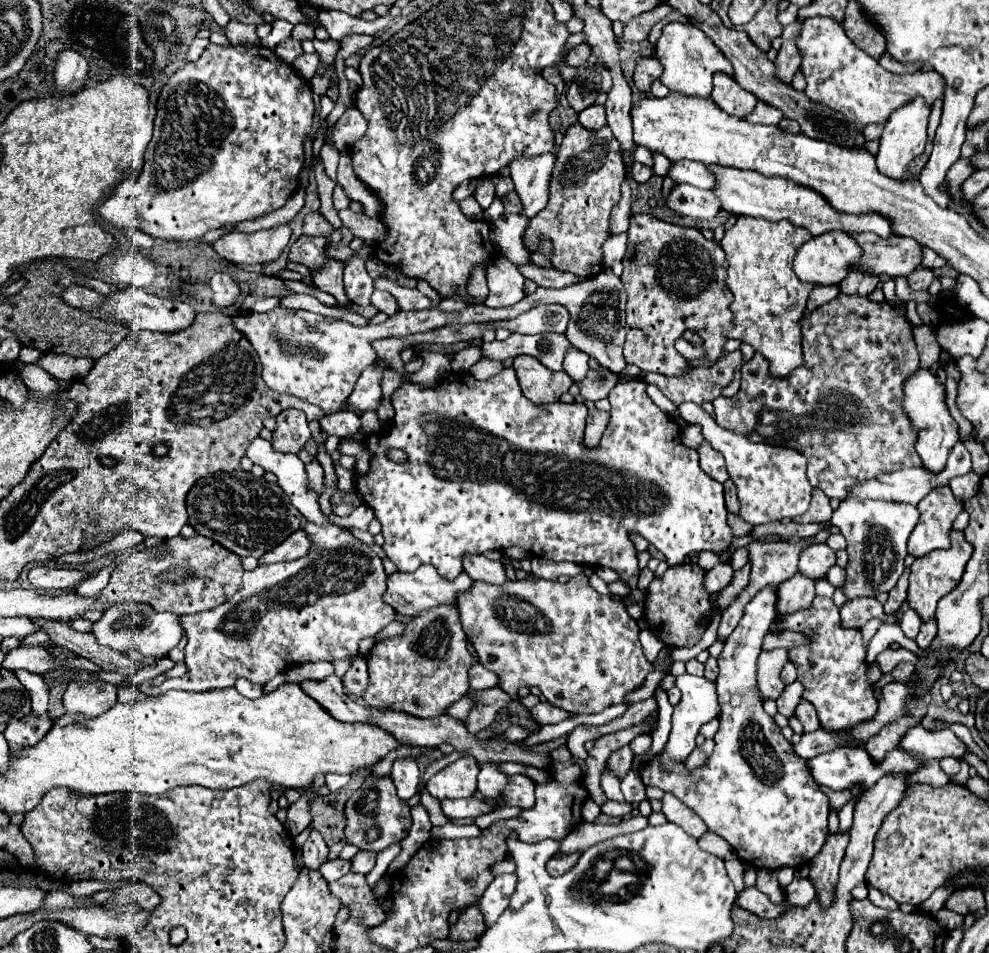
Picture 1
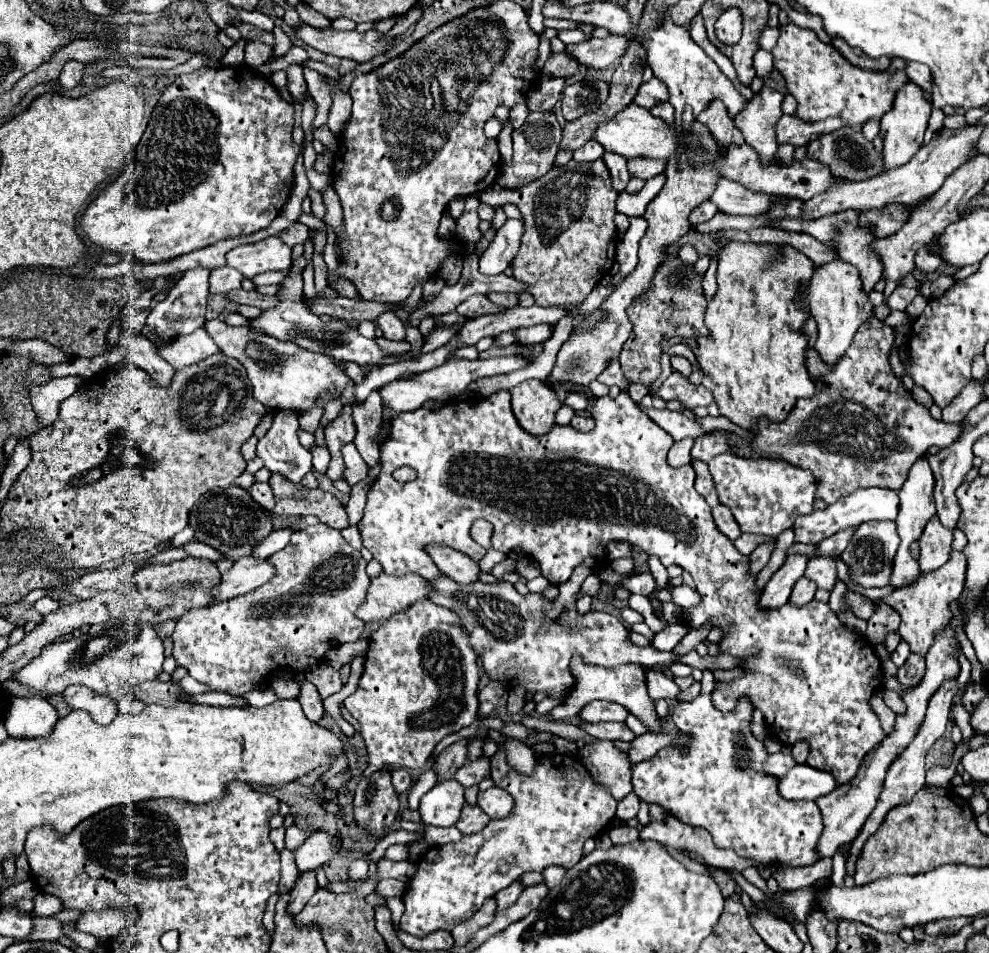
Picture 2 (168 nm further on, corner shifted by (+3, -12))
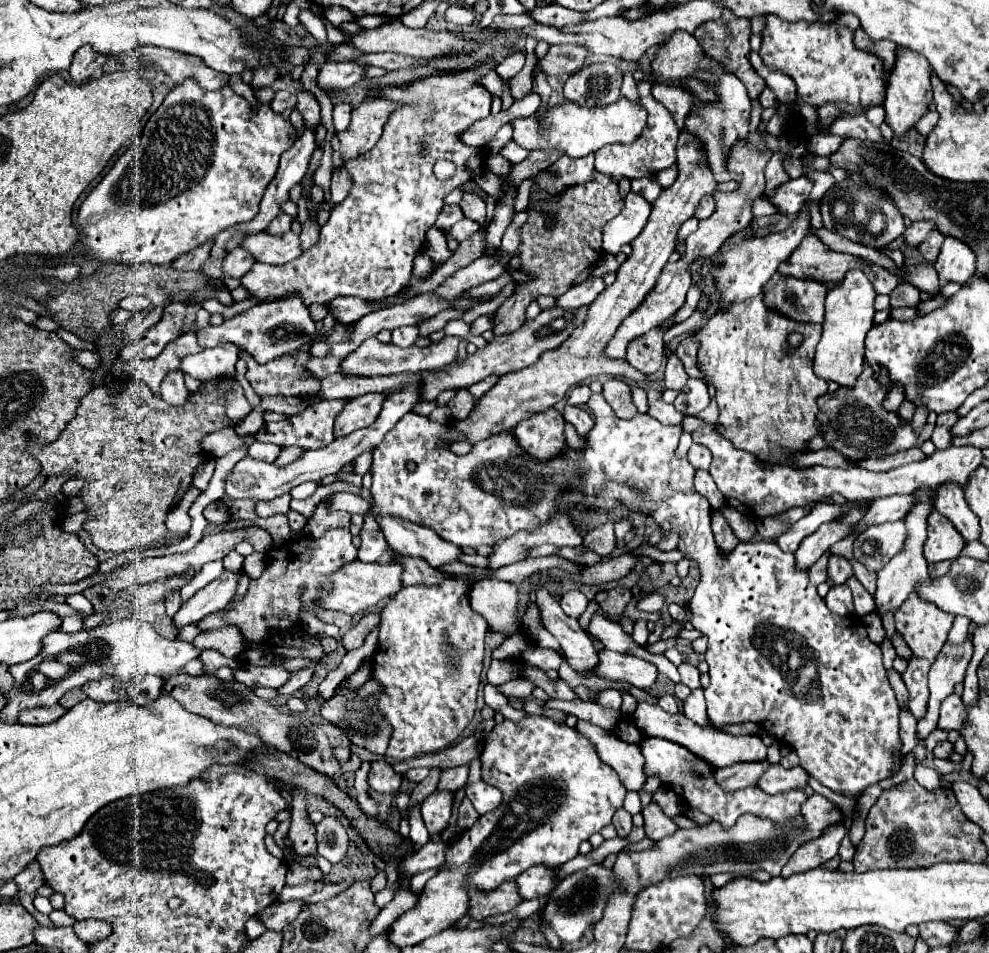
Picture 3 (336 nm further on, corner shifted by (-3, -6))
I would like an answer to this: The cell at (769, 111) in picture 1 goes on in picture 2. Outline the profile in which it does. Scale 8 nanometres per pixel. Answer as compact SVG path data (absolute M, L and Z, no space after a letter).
M783 115L777 121L777 143L791 143L791 145L807 145L809 141L833 133L837 129L845 127L845 123L837 117L829 117L815 123L805 123L797 115Z

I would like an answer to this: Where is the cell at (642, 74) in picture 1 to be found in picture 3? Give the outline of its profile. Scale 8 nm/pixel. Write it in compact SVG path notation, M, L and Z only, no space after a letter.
M655 83L651 89L651 95L669 109L669 113L673 115L673 119L677 121L679 129L683 131L683 121L685 117L693 111L693 101L687 95L687 91L675 87L675 85L667 85L667 83Z

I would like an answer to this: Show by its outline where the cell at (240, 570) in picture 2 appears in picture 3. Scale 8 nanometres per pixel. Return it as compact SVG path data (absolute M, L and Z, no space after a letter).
M223 571L221 577L217 577L215 581L211 581L209 585L205 585L203 589L199 589L181 609L179 613L173 617L173 623L177 629L181 629L183 625L189 623L197 623L201 617L213 613L213 611L221 611L237 593L237 585L241 581L241 577L245 575L245 571Z

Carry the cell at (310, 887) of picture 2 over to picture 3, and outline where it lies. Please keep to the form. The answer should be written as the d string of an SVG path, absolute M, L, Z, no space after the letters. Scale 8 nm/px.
M291 899L291 901L285 901L285 903L277 903L277 905L271 905L271 907L263 909L261 919L263 919L267 929L281 931L287 923L291 923L291 919L295 919L295 915L299 915L303 905L305 903L301 899Z

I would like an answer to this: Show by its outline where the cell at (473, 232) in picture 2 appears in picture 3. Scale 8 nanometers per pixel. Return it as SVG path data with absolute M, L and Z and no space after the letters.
M445 205L443 211L441 211L441 215L439 215L439 219L435 221L435 227L447 231L447 229L451 229L461 219L465 219L465 215L463 215L463 211L461 211L459 205Z

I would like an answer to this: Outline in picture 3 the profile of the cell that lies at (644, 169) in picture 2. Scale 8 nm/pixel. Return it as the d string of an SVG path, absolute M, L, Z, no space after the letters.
M639 81L637 91L639 91L639 97L641 97L641 103L649 111L649 119L647 119L647 127L645 127L643 135L631 145L613 143L613 145L601 147L597 151L597 157L595 157L595 169L615 177L617 181L621 177L629 177L629 179L651 177L653 173L675 165L677 159L676 147L679 138L679 127L677 127L675 119L671 119L671 113L661 103L655 103L655 99L651 95L651 83L649 81Z

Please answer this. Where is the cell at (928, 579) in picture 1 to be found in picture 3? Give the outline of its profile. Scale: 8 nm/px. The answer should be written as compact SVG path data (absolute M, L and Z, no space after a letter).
M911 593L895 613L897 631L905 637L913 655L925 657L931 663L945 645L953 621L955 615L939 611L935 603L927 603L915 593Z

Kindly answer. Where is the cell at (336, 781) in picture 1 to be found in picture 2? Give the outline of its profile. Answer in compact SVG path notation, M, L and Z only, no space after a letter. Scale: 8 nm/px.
M427 599L393 613L377 631L371 633L359 689L345 699L345 707L361 723L361 737L367 745L369 762L363 775L370 777L383 767L423 769L431 759L435 745L443 737L473 725L477 719L477 685L477 655L469 645L467 629L453 611Z

